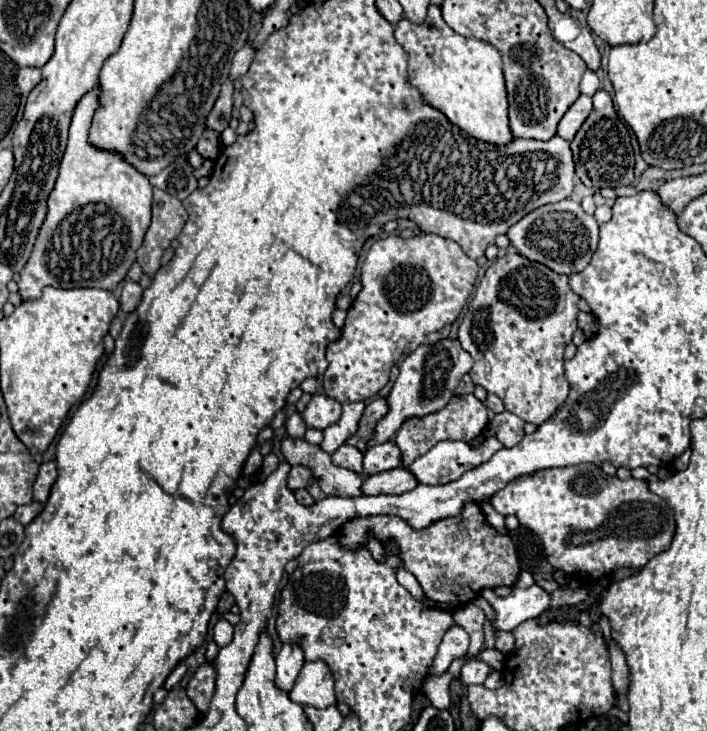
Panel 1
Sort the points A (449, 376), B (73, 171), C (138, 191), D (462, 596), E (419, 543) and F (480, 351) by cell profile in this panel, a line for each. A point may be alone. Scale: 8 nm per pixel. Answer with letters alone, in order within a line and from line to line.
A
B C
D E
F

